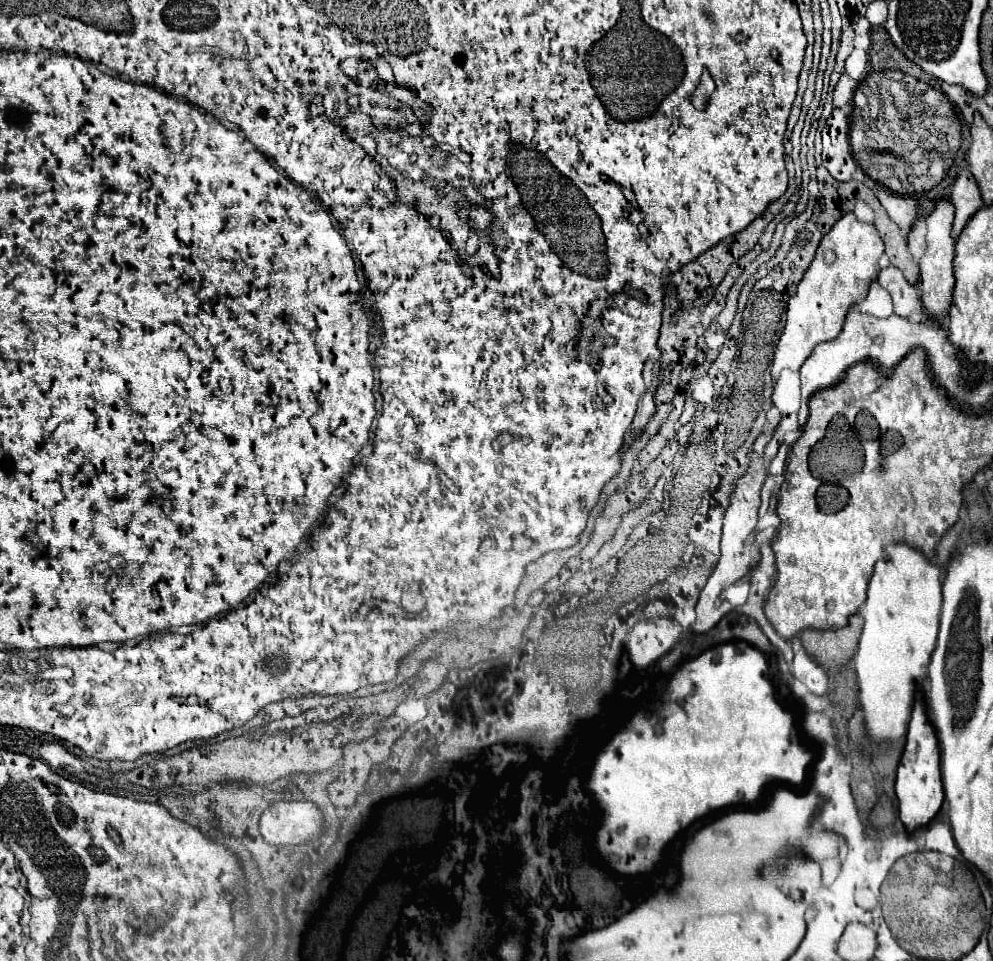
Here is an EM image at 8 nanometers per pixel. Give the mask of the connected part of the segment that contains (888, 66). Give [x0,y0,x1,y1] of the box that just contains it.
[869,26,939,88]

